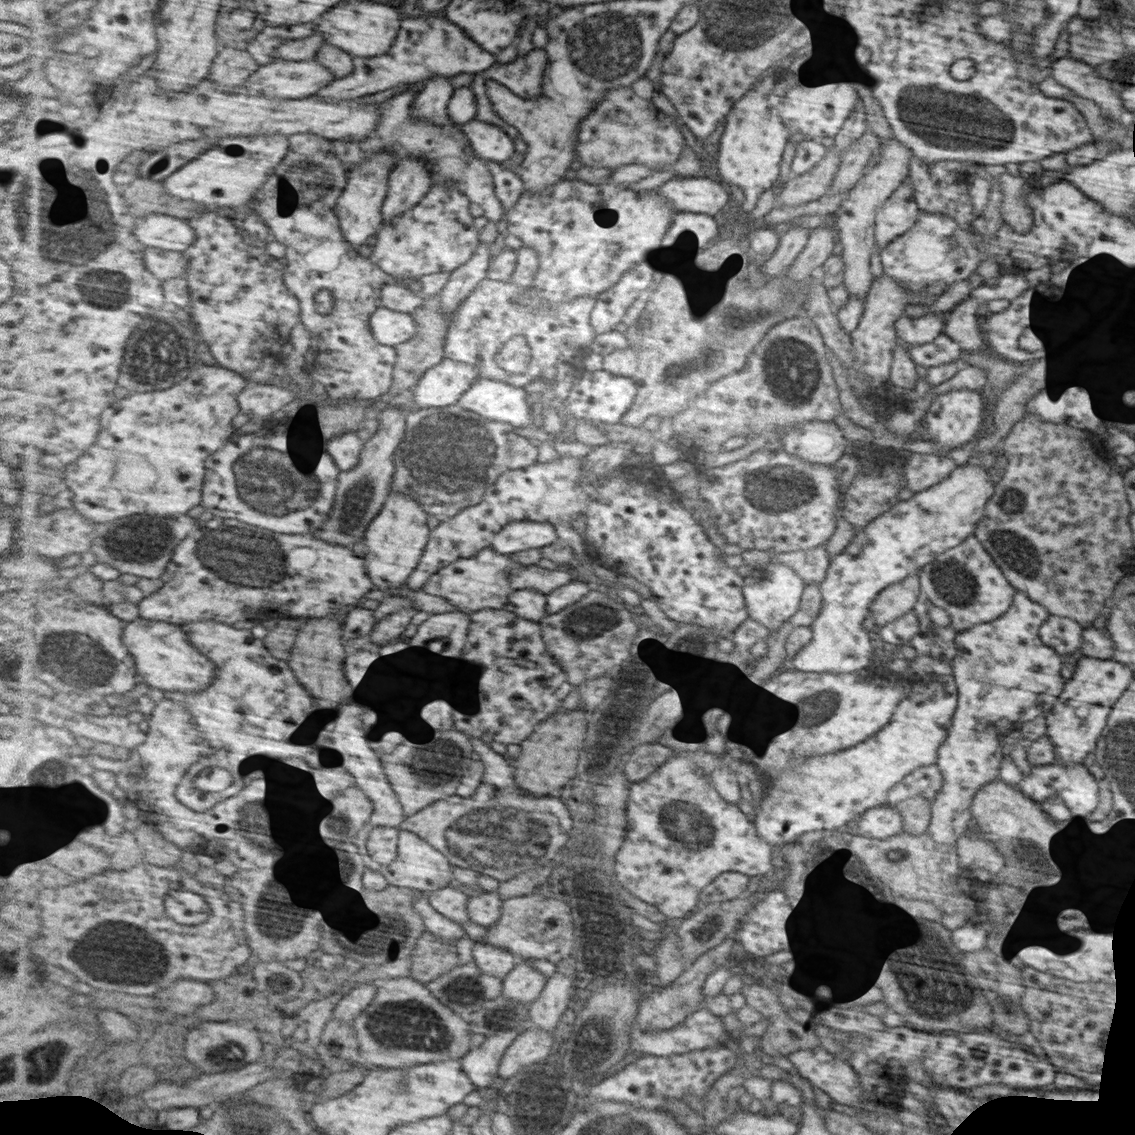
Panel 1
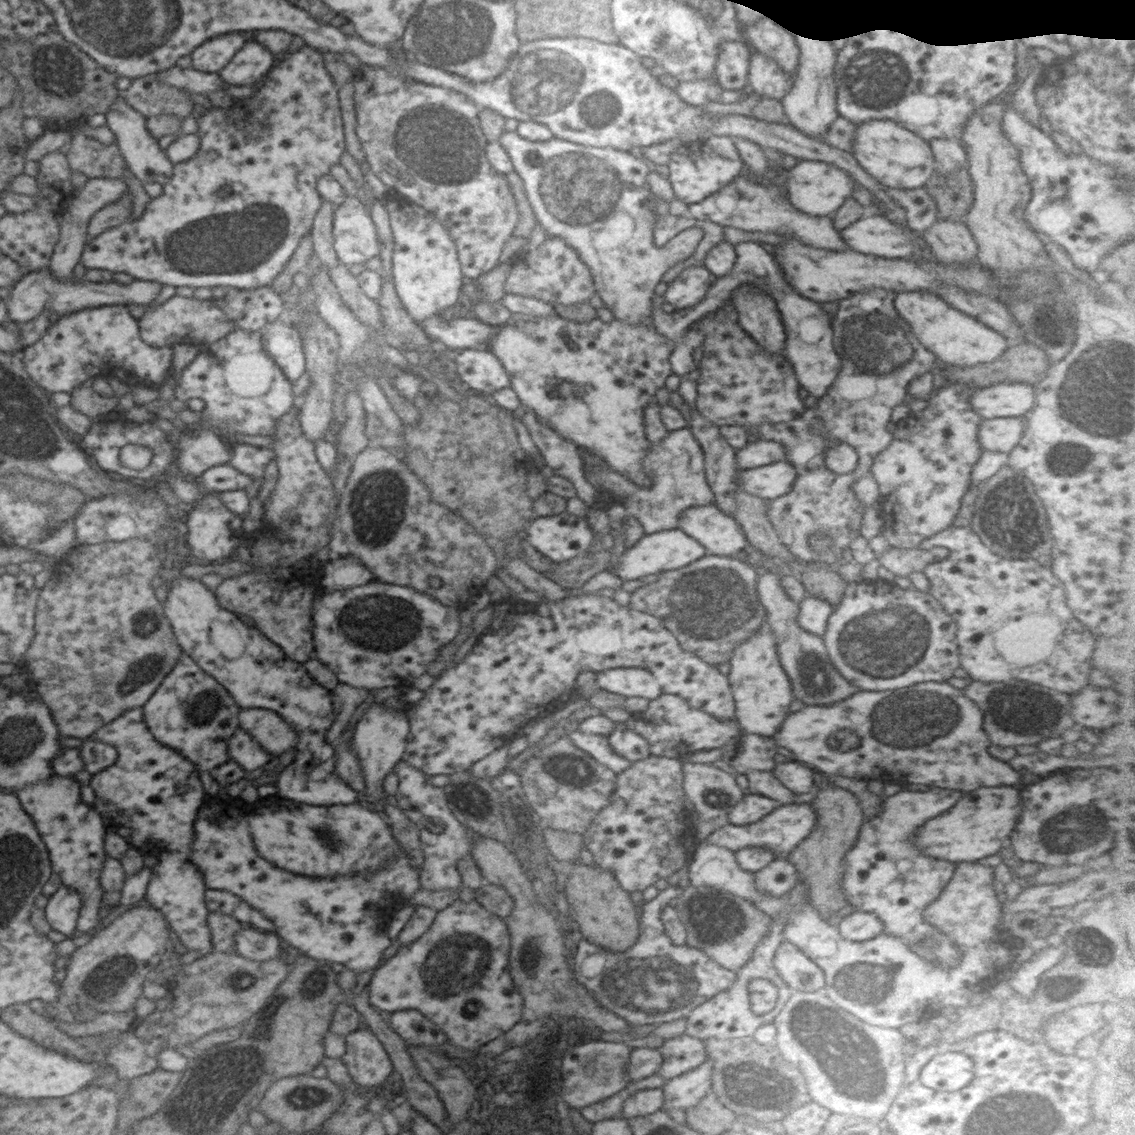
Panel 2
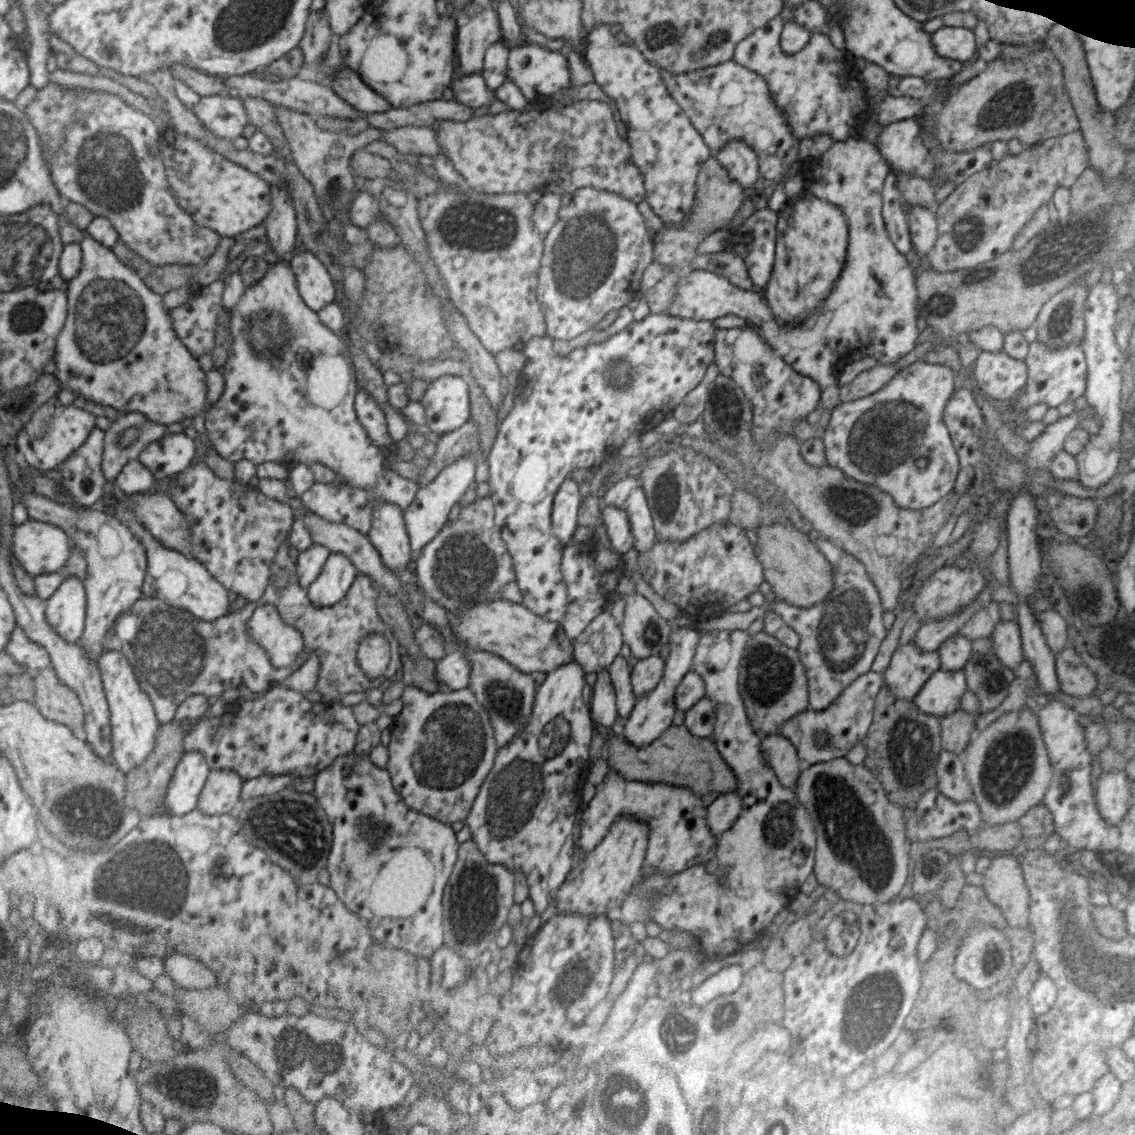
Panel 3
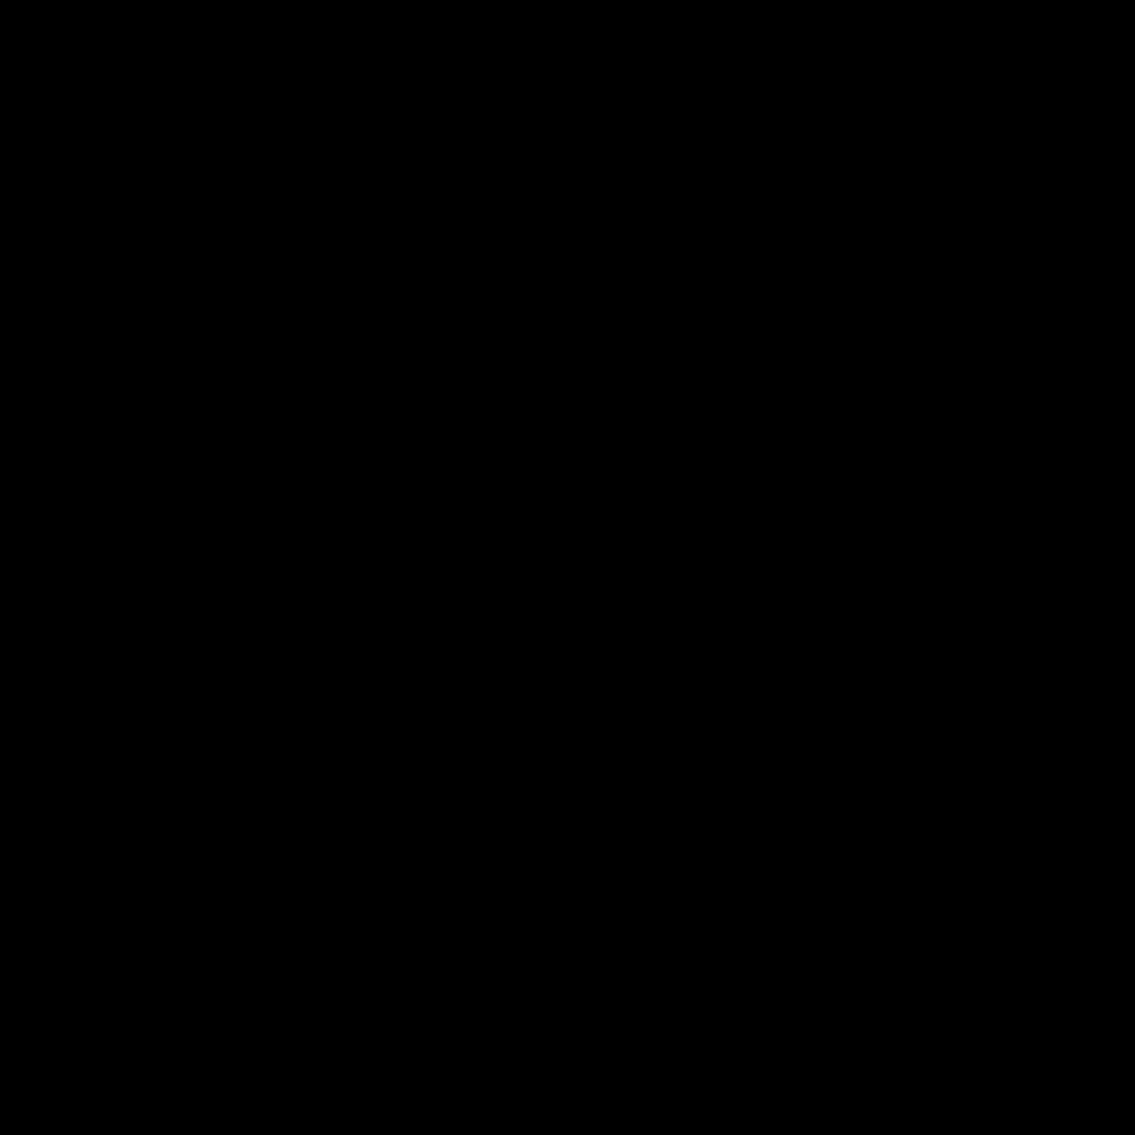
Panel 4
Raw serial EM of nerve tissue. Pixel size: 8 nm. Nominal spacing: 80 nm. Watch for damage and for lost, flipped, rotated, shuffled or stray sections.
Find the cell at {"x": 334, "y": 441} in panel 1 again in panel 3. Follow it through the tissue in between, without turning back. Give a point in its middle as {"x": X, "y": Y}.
{"x": 453, "y": 672}

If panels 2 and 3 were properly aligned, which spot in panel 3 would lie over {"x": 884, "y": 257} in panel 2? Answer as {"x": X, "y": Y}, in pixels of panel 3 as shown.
{"x": 82, "y": 631}

